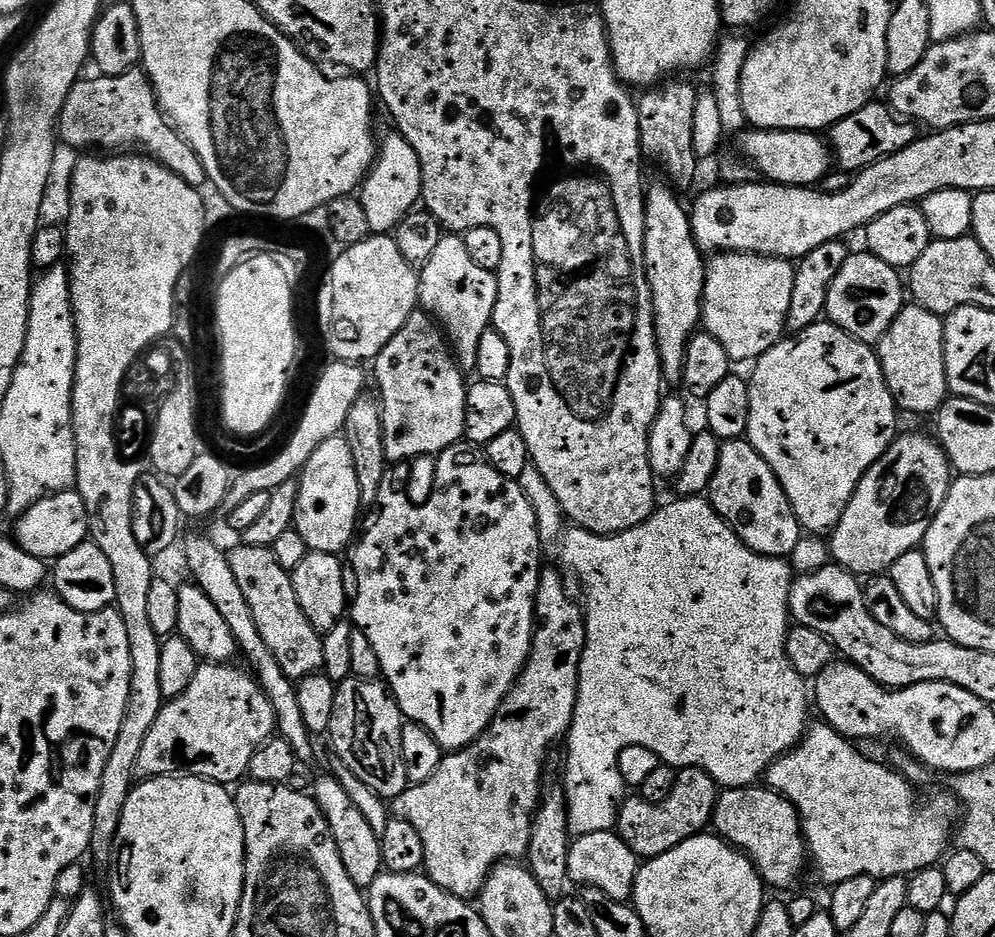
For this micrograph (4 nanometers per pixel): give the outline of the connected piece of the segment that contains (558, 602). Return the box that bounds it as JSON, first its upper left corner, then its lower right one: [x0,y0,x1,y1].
[390,571,586,901]

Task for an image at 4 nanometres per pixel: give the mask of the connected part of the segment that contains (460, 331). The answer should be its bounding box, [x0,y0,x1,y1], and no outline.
[418,234,500,369]

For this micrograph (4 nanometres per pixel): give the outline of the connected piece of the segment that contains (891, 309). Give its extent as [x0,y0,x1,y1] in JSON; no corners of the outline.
[826,252,906,346]

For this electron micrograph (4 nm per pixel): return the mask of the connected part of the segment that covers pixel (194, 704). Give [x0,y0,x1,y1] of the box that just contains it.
[137,662,277,786]

